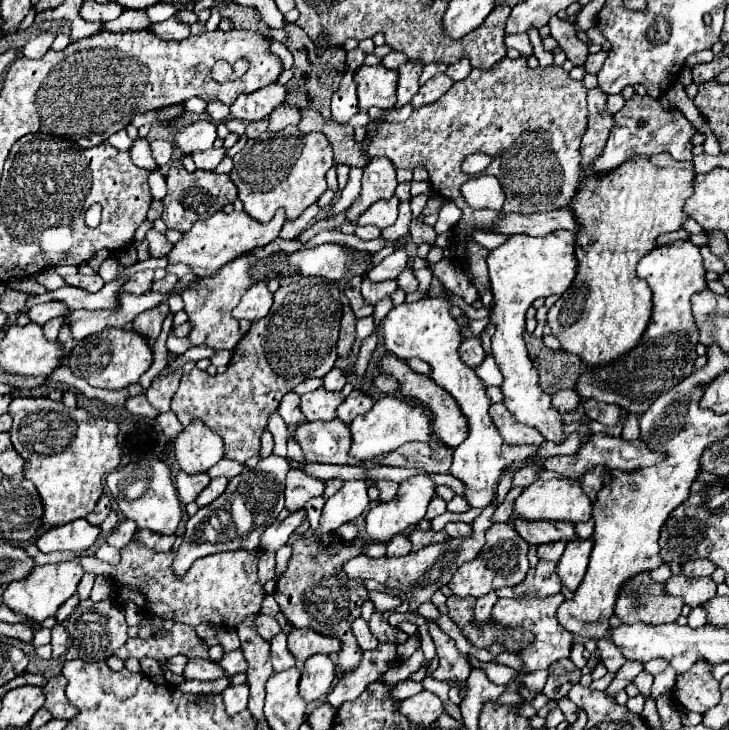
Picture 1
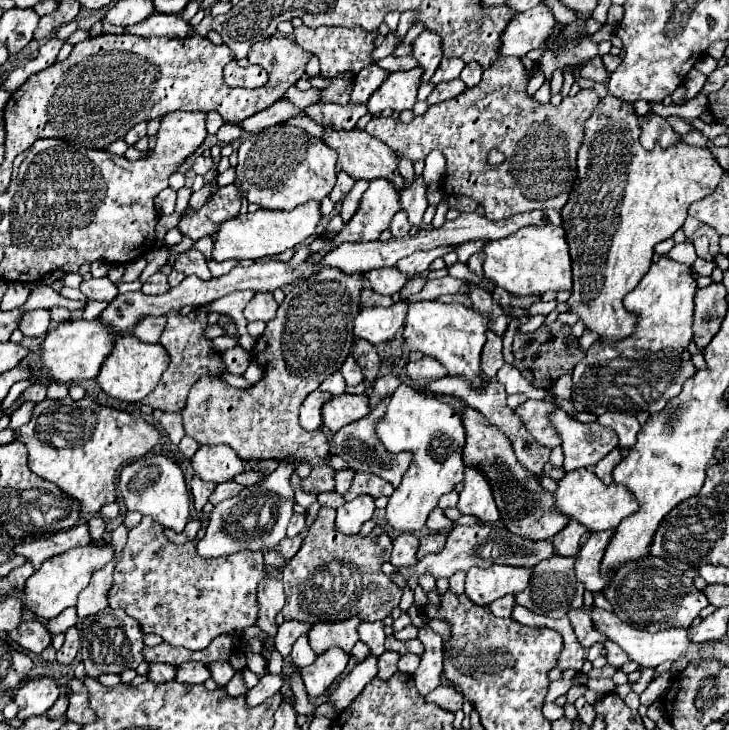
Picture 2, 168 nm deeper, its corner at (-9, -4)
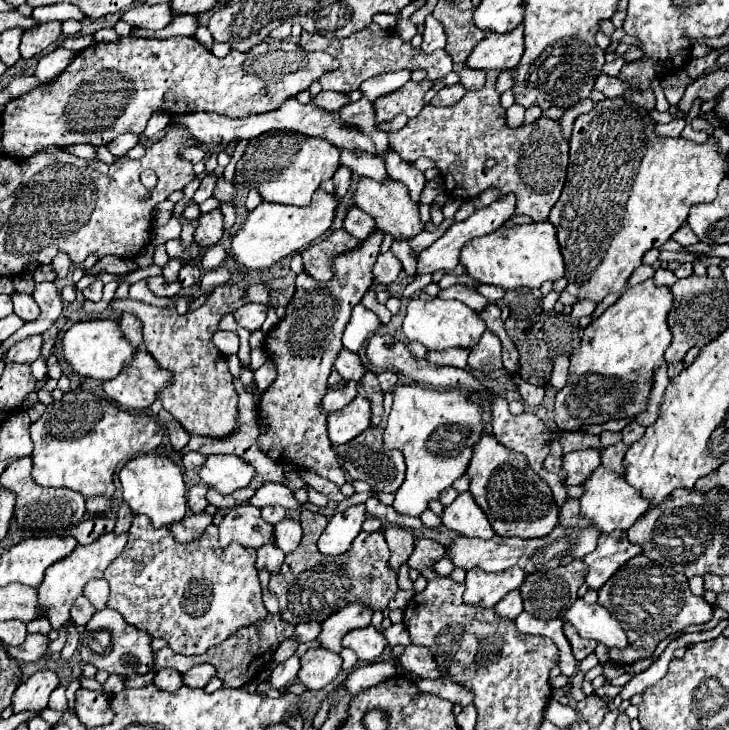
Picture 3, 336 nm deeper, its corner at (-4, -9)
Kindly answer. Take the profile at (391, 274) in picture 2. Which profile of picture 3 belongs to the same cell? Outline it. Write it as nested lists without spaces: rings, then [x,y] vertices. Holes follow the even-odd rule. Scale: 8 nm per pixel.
[[[392,251],[378,255],[378,261],[376,261],[376,265],[374,265],[376,283],[388,285],[388,283],[392,283],[392,281],[398,277],[400,271],[402,271],[402,263],[396,259],[396,255],[394,255]]]

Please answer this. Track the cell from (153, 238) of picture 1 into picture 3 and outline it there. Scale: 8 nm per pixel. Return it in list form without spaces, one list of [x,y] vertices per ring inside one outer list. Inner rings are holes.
[[[188,263],[188,265],[184,265],[182,267],[182,271],[180,271],[180,283],[182,283],[182,287],[184,289],[190,289],[190,287],[194,287],[194,285],[198,285],[200,283],[200,277],[202,277],[202,267],[198,267],[198,265],[192,265],[192,263]]]

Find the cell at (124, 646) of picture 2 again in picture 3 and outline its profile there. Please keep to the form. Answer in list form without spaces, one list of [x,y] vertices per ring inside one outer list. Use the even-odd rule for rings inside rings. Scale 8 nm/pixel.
[[[112,609],[98,611],[92,621],[84,627],[80,635],[80,655],[84,663],[92,663],[98,669],[106,669],[108,673],[116,675],[134,675],[134,673],[148,673],[154,665],[154,651],[152,651],[152,637],[136,627],[128,627],[120,615]]]

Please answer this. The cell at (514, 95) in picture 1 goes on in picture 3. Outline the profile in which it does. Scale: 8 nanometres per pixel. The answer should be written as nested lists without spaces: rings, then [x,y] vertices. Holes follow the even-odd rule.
[[[490,71],[486,87],[468,91],[450,107],[426,105],[404,129],[388,135],[390,147],[410,163],[418,157],[432,159],[442,171],[446,191],[452,197],[472,199],[488,187],[498,187],[502,195],[516,195],[516,213],[526,213],[534,221],[546,221],[566,179],[568,141],[560,135],[558,121],[546,117],[512,131],[506,125],[506,111],[498,103],[500,93],[494,89],[496,75],[496,71]],[[486,159],[496,159],[494,169],[484,169]]]

